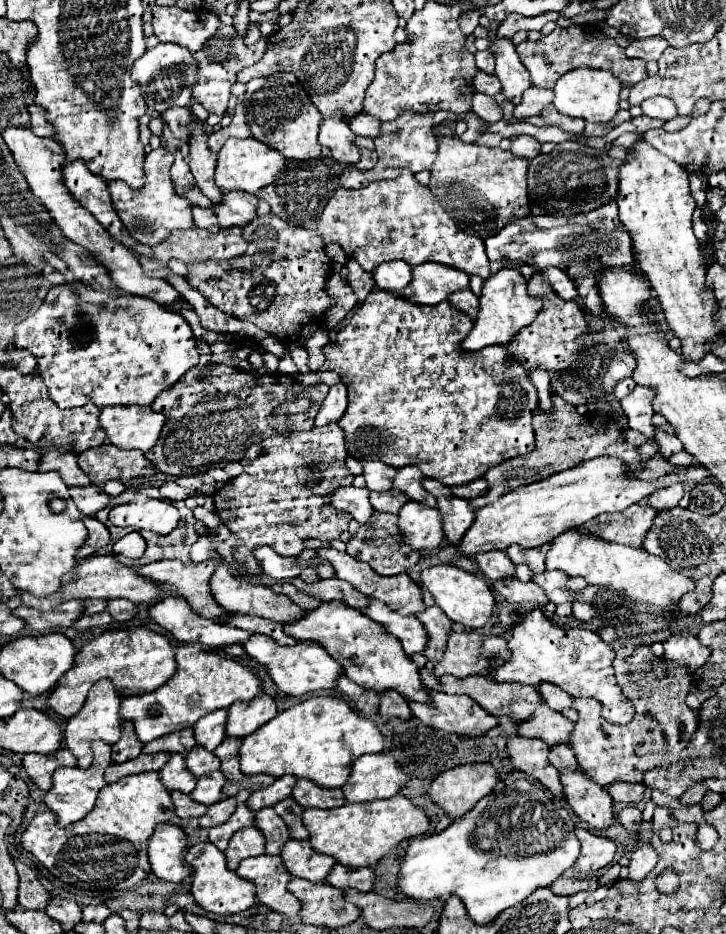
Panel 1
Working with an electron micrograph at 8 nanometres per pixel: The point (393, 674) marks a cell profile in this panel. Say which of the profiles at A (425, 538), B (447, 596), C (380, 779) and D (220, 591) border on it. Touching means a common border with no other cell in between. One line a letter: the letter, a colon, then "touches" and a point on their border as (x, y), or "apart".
A: apart
B: apart
C: apart
D: touches (294, 619)

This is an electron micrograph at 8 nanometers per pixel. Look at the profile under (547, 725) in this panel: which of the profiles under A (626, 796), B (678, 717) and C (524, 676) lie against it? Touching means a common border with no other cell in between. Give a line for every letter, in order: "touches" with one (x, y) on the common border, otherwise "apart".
A: apart
B: touches (570, 732)
C: apart

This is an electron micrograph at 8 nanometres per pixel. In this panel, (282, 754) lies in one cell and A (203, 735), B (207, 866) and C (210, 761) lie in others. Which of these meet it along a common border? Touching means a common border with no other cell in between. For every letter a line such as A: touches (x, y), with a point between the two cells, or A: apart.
A: apart
B: apart
C: apart

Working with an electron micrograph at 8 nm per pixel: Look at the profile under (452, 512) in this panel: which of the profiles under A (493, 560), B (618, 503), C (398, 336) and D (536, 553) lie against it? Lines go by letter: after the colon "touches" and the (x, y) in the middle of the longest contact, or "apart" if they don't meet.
A: apart
B: touches (466, 529)
C: touches (438, 480)
D: apart

